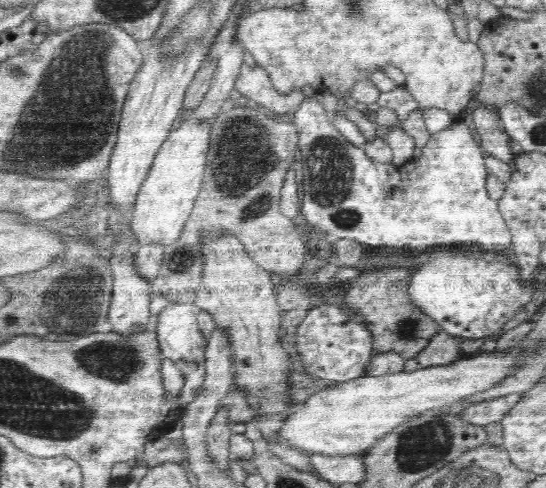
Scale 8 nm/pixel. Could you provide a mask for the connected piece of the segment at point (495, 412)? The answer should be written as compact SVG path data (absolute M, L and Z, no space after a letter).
M523 393L492 398L469 406L460 412L459 416L474 426L487 427L489 424L503 421L503 418L517 405L521 398L523 398Z

